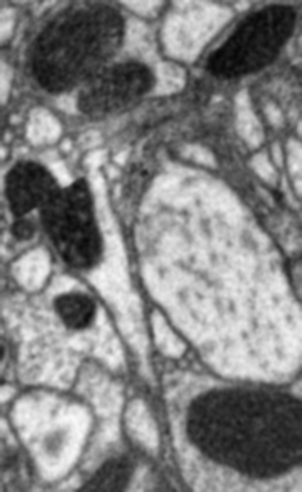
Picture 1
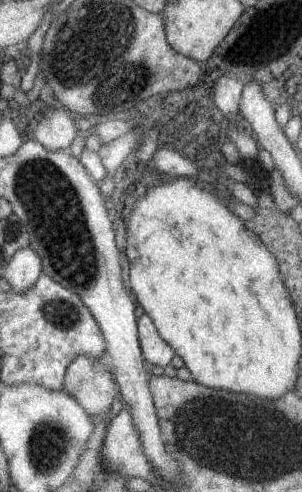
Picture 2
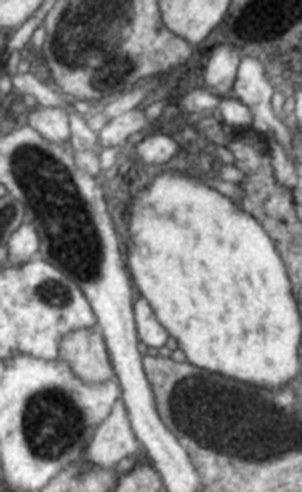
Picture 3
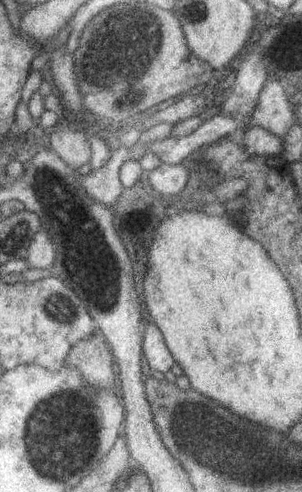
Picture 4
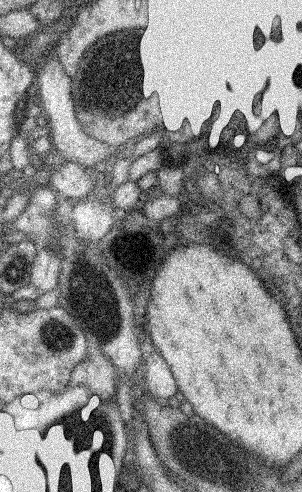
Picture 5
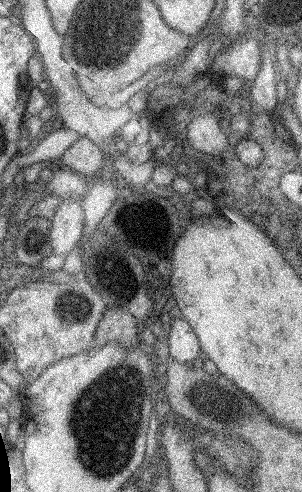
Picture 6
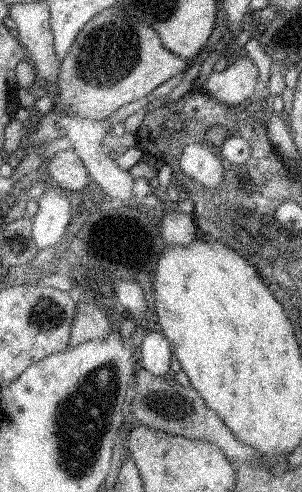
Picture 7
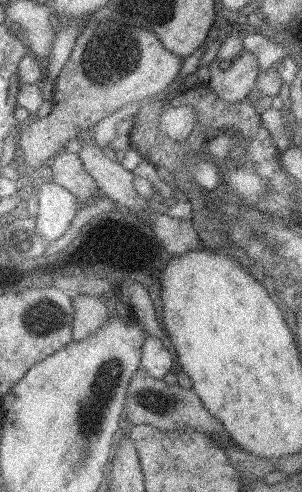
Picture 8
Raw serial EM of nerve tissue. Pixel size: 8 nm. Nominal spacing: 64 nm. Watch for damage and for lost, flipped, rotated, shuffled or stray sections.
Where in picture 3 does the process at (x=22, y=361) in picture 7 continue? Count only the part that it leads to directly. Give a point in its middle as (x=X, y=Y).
(x=28, y=309)

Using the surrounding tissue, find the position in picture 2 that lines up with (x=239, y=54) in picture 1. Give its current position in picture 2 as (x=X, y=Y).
(x=251, y=48)

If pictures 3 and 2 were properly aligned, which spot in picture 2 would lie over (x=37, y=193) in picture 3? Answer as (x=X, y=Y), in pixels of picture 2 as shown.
(x=41, y=212)

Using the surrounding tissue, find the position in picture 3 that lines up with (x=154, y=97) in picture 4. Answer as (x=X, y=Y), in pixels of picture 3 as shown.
(x=132, y=75)

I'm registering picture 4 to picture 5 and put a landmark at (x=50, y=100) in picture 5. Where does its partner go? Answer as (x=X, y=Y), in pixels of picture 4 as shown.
(x=57, y=72)

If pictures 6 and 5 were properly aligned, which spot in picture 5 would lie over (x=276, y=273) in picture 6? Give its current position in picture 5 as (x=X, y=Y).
(x=259, y=319)

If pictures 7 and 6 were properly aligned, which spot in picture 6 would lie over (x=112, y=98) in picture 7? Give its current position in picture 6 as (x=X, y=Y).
(x=115, y=77)

